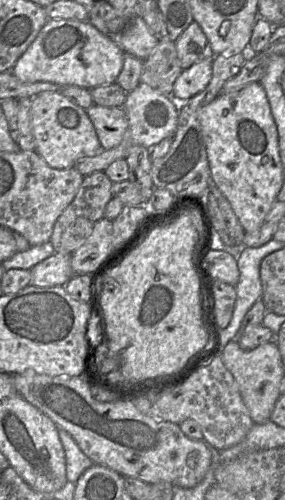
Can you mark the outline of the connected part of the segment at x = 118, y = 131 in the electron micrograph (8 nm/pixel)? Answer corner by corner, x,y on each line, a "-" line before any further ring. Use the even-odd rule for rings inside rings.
93,103
86,110
104,150
118,146
128,128
123,107
104,107

